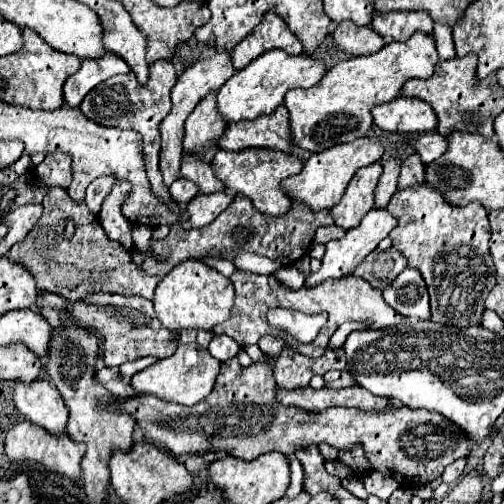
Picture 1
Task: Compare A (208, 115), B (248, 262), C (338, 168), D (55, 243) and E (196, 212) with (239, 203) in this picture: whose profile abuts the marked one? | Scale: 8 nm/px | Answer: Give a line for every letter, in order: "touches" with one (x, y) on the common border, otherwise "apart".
A: apart
B: touches (259, 254)
C: touches (309, 207)
D: touches (140, 267)
E: touches (214, 219)

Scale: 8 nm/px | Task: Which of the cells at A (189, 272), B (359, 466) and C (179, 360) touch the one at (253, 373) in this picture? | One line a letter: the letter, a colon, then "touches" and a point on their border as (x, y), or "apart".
A: apart
B: touches (363, 453)
C: touches (183, 404)

